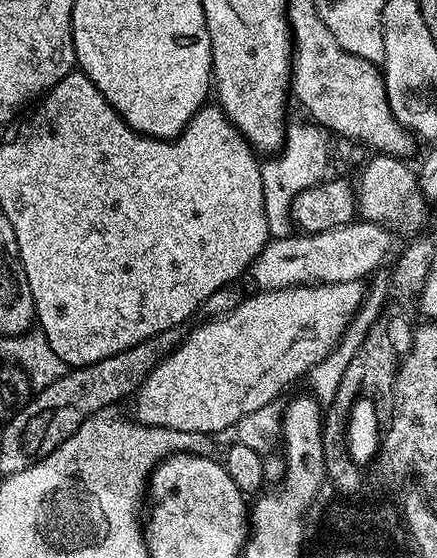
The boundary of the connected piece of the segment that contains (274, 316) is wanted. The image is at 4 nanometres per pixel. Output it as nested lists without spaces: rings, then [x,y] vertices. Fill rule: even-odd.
[[[324,282],[316,286],[289,286],[283,290],[263,290],[254,292],[251,298],[243,297],[232,312],[221,316],[211,317],[210,322],[206,322],[203,326],[195,328],[191,334],[187,333],[182,339],[182,343],[174,349],[171,354],[166,355],[161,362],[157,362],[152,368],[152,372],[142,381],[136,393],[133,395],[134,402],[133,417],[141,422],[143,426],[163,426],[169,430],[179,430],[180,432],[196,432],[197,434],[209,434],[217,436],[221,430],[237,427],[240,416],[248,416],[248,412],[256,412],[256,408],[264,408],[271,404],[277,403],[278,397],[282,394],[285,386],[293,384],[297,378],[305,379],[309,375],[310,369],[316,364],[320,364],[320,360],[324,360],[324,356],[328,356],[328,352],[332,352],[332,348],[337,342],[342,341],[342,334],[346,331],[346,326],[354,318],[354,314],[362,307],[364,299],[364,286],[362,282]]]

